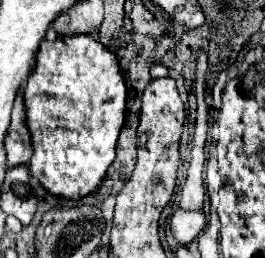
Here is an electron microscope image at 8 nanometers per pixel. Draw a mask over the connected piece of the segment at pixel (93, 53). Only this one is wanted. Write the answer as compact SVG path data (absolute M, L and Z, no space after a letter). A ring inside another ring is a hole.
M90 34L60 36L52 42L44 40L36 56L36 68L24 90L24 108L24 122L32 136L34 150L28 162L32 176L38 178L40 186L56 198L80 200L92 194L104 180L108 166L114 162L114 148L124 126L126 86L116 56Z

